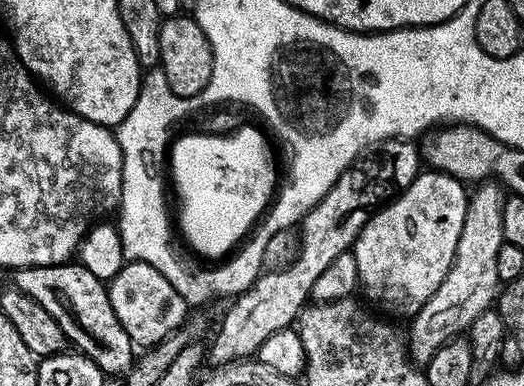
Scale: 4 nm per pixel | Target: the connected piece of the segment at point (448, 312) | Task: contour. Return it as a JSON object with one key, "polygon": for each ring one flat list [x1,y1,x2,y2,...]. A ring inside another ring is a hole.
{"polygon":[[482,183,475,189,478,190,475,193,473,190,466,202,464,227,460,227,460,239,456,243,453,265,436,293,409,322,410,331,406,333,407,352,415,364,425,365,430,362,436,350,467,332,476,317,495,304,500,292,502,282,497,274,496,254,500,252,504,235,504,193,494,183]]}

